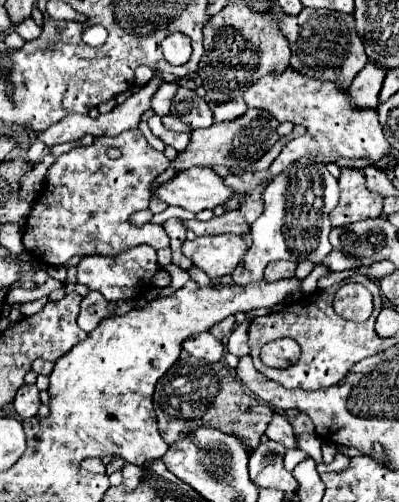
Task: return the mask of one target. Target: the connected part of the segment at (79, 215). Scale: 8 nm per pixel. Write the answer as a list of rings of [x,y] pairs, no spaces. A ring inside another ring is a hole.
[[[127,130],[115,138],[95,138],[91,146],[75,148],[55,160],[55,164],[47,170],[45,186],[41,196],[37,196],[31,216],[27,218],[25,232],[23,232],[23,246],[31,252],[37,260],[47,266],[61,266],[73,256],[119,256],[131,250],[135,244],[149,244],[155,250],[169,246],[169,236],[165,234],[163,226],[145,224],[141,228],[129,222],[129,216],[137,210],[145,210],[151,198],[151,182],[165,172],[169,166],[169,158],[165,152],[159,152],[149,146],[139,130]],[[117,148],[121,152],[119,158],[109,158],[107,150]]]

